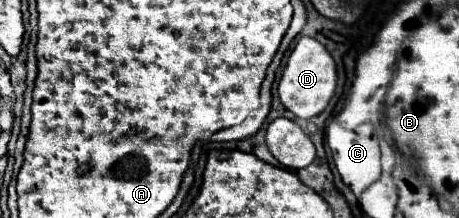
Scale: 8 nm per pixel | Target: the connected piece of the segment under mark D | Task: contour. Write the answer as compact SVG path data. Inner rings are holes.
M299 38L295 50L289 56L289 62L283 70L281 82L279 82L279 100L281 104L293 112L297 118L313 118L325 110L329 104L331 96L335 94L335 84L337 84L337 68L335 60L327 52L327 48L317 42L315 38Z

